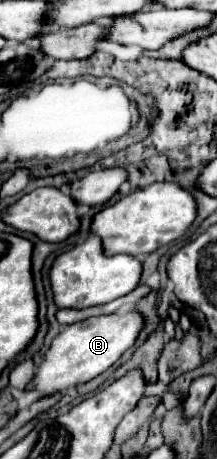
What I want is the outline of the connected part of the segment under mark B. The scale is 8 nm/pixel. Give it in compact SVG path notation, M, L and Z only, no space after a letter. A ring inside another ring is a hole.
M129 310L125 314L93 316L83 322L71 324L53 340L33 380L33 390L39 390L41 394L53 394L63 392L69 386L93 380L95 376L103 374L109 366L113 366L123 356L123 352L135 344L143 328L145 316L139 310Z

